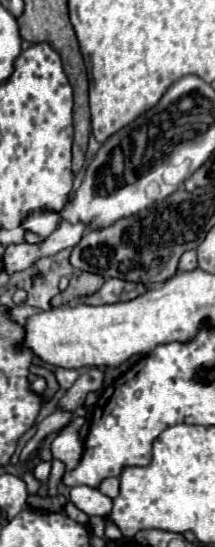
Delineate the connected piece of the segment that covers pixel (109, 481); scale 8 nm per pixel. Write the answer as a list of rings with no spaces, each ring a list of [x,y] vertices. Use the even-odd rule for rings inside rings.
[[[106,478],[100,488],[98,488],[102,494],[110,496],[110,498],[116,498],[120,494],[120,480],[118,478]]]

